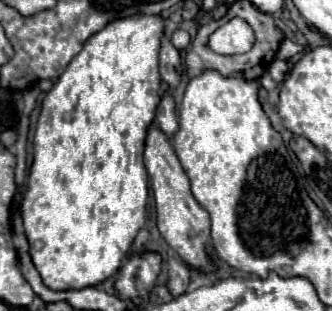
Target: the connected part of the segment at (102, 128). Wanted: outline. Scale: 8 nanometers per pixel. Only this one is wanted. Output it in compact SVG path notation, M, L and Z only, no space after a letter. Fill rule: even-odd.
M126 17L92 35L46 93L34 133L34 161L20 213L30 243L30 257L46 287L54 291L86 289L112 277L144 225L148 173L142 161L144 139L160 101L158 45L164 31L160 17Z

